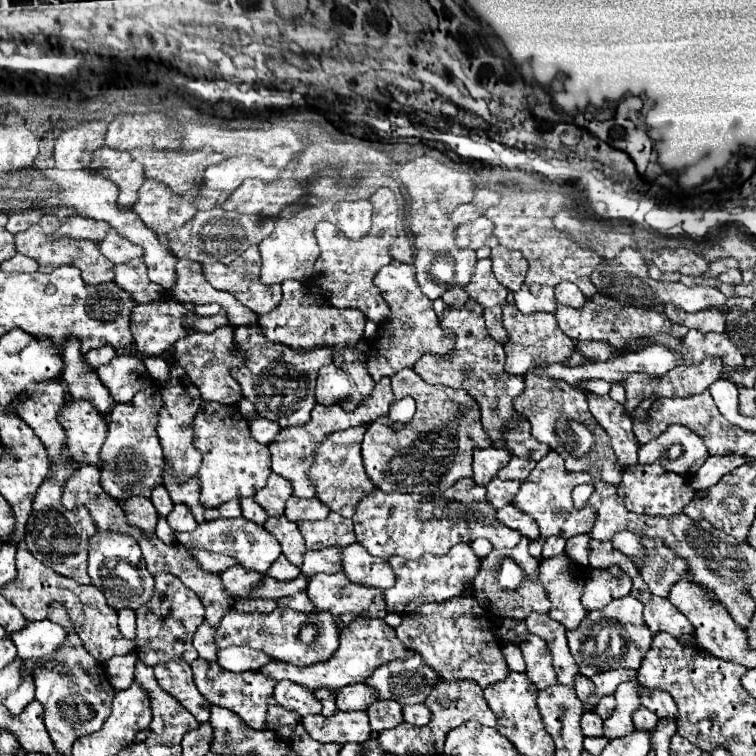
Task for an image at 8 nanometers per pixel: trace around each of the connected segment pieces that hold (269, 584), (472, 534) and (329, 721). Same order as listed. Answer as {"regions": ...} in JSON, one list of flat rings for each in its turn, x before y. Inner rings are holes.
{"regions":[[[300,574,298,578,288,580,288,582,280,582,280,580,274,580,270,576,264,576,264,580,250,590,248,598,272,598,272,600,278,600,282,596,288,596,288,594,294,594,298,590,304,590,306,580,308,578,304,574]],[[462,478,458,480,454,486,450,486,448,490,440,492,440,494,402,494,402,492,382,492,380,488,376,488,374,492,370,492,368,496,364,496,356,508,356,514,352,516,354,520,354,532,356,532,356,540,374,556,388,560,390,556,400,556,404,560,418,560,424,554,434,554,434,556,444,556,454,544,458,542,466,542,470,544,476,538,488,538,492,542,494,548,512,548,518,544,520,534,506,528,504,524,498,522,496,518,496,510,490,510,490,504,486,502,486,488,474,484,470,478]],[[336,712,330,718,322,714,306,716,302,726,318,742,366,742,372,734,366,712]]]}

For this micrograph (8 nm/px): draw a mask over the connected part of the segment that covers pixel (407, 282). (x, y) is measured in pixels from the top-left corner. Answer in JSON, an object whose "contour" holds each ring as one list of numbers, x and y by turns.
{"contour":[[392,260,386,268,382,268,376,274,374,284,380,288,382,298,388,302,392,310,390,322,388,322,390,328,378,330,372,344,372,356,366,362,366,370,370,372,374,382,378,382,384,376,394,376,402,368,412,368,414,362,418,362,424,354,430,354,430,352,448,358,454,346,452,334,440,328,438,316,434,314,434,308,432,308,432,300,424,296,416,284,414,266]]}

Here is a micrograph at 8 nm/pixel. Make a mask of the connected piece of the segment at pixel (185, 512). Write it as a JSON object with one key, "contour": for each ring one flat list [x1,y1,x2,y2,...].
{"contour":[[184,504,174,506,174,510,166,516,166,520,168,520,168,524,170,524,170,528,174,532,190,532,190,530,194,530,198,526,194,516,190,514,190,510]]}

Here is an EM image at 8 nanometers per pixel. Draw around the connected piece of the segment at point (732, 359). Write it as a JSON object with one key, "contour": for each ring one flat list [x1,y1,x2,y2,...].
{"contour":[[690,330,682,340,682,344,684,344,682,356,686,360,700,362,706,356,720,356,726,366,732,368,744,366,744,356,724,334,702,334,698,330]]}

